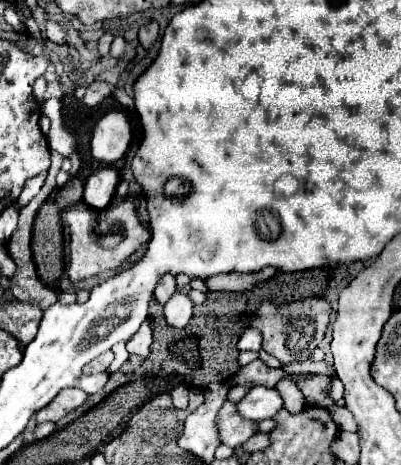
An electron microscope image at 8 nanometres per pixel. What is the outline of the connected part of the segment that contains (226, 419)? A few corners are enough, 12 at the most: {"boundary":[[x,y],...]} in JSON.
{"boundary":[[237,403],[221,407],[221,443],[241,447],[259,431],[259,423],[241,419]]}

